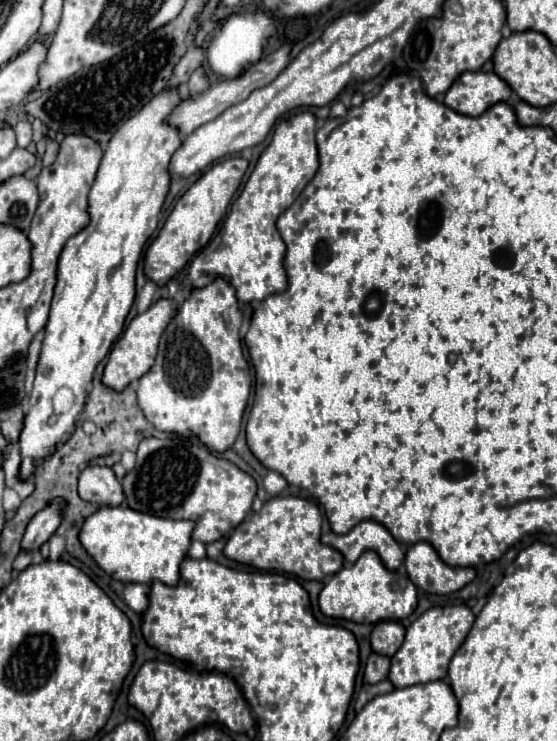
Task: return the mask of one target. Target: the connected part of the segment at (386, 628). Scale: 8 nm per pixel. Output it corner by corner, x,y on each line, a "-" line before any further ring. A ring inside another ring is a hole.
383,620
376,623
370,634
370,646
376,654
394,656
404,640
404,626
399,621

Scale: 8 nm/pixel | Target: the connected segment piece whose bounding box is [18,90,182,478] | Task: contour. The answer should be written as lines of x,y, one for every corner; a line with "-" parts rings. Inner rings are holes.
162,90
162,94
154,96
134,118
128,118
116,132
114,138
108,142
108,148
104,152
104,158
100,162
96,182
88,194
88,212
90,212
90,224
72,236
58,260
58,282
54,290
54,300
50,308
50,318
46,324
46,336
36,368
36,380
34,380
34,390
30,396
30,410
24,418
24,430
20,434
20,452
22,452
22,468
20,476
28,478
34,470
34,460
48,456
56,444
62,440
64,434
74,430
74,420
82,412
84,402
86,402
86,388
92,382
94,368
98,366
100,360
106,358
110,352
114,340
122,334
124,330
124,320
132,308
134,302
134,278
136,278
136,266
140,260
140,254
144,250
144,244
148,238
154,234
158,228
158,216
162,210
162,204
166,200
172,174
170,174
170,158
178,146
182,146
182,138
174,126
166,126
166,114
174,110
182,102
180,90
-
68,386
76,402
70,412
60,414
56,422
48,422
52,416
52,396
56,394
58,388

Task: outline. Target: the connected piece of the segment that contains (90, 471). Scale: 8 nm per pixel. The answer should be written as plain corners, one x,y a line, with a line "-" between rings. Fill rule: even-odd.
88,466
82,470
78,480
78,494
86,502
92,504
106,504
106,506
118,506
124,502
122,484
114,476
112,468
102,466

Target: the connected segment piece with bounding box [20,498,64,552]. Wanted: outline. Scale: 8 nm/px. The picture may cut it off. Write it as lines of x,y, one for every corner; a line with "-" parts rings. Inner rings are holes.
58,498
58,500
54,500
54,502
50,504
50,508
38,512
38,514
30,520
30,524
28,524
28,528
26,528
26,534
24,534
22,542
20,542
20,548
22,548
22,550
26,550
26,552
38,550
44,542
50,540
50,536
52,536
52,534
56,532
56,528
60,526
60,510
62,510
62,504
64,504
64,502

